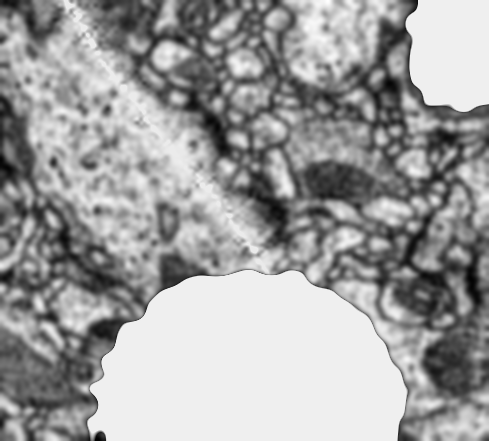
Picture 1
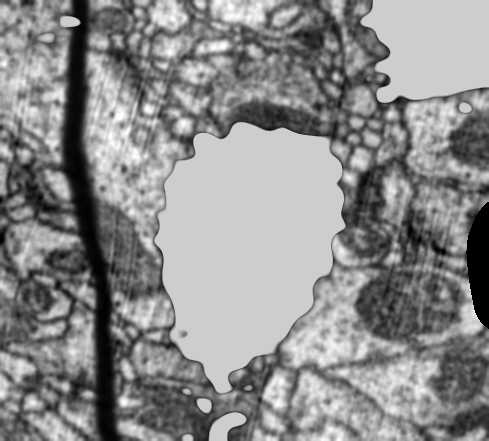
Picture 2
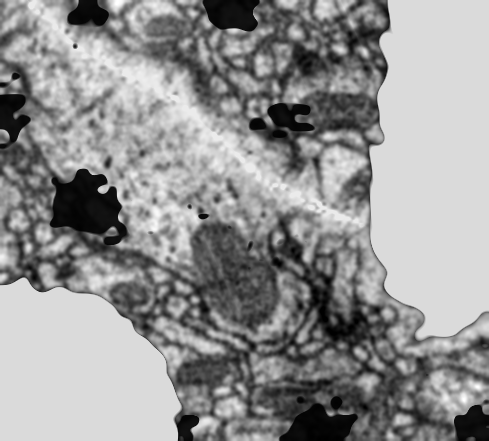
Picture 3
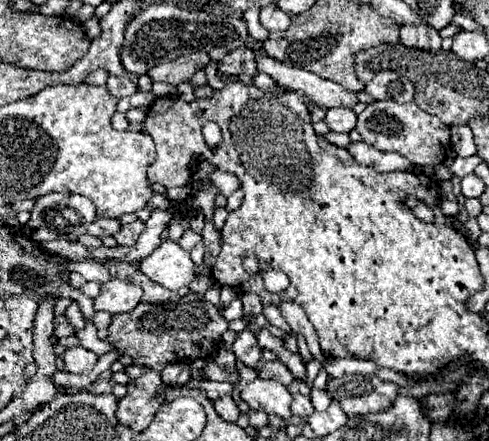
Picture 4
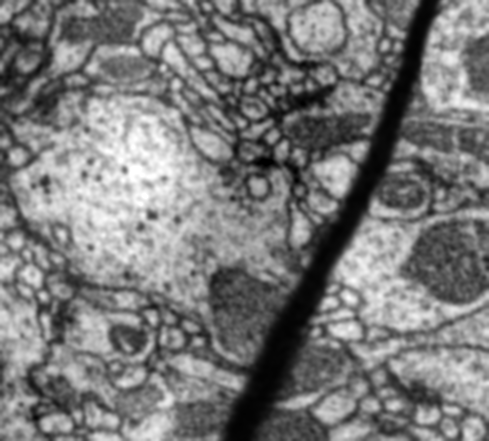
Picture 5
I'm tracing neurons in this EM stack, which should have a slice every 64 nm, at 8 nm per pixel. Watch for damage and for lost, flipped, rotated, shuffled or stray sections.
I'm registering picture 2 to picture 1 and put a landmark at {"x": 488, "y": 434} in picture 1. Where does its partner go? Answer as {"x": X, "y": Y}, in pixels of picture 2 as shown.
{"x": 429, "y": 374}

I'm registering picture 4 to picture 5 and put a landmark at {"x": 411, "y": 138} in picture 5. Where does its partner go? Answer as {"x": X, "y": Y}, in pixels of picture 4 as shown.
{"x": 44, "y": 275}

